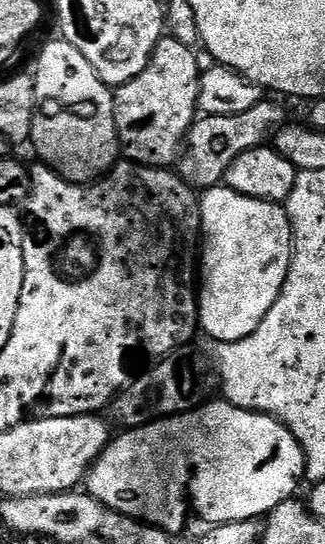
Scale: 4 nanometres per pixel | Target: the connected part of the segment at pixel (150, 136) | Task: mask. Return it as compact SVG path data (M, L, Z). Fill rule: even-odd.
M163 36L150 56L148 67L136 79L113 90L114 122L125 160L155 167L170 167L177 162L200 113L198 96L203 66L198 65L198 55L174 37Z

